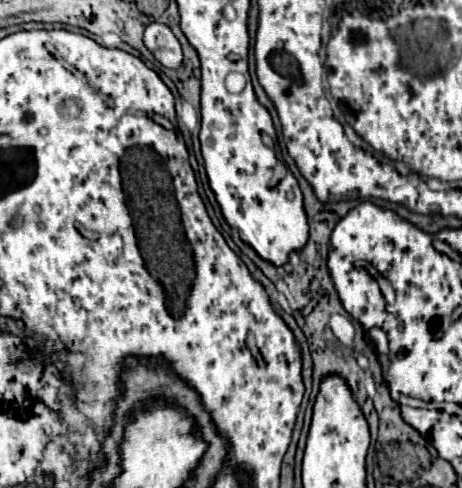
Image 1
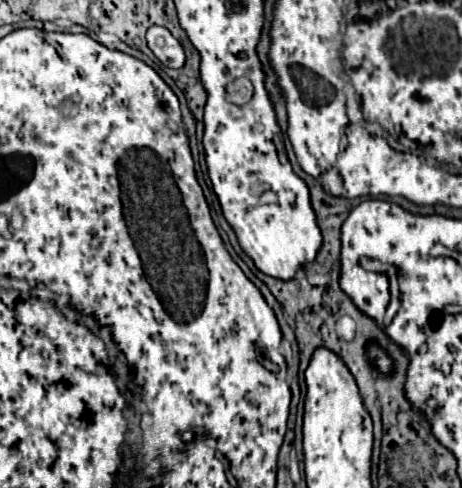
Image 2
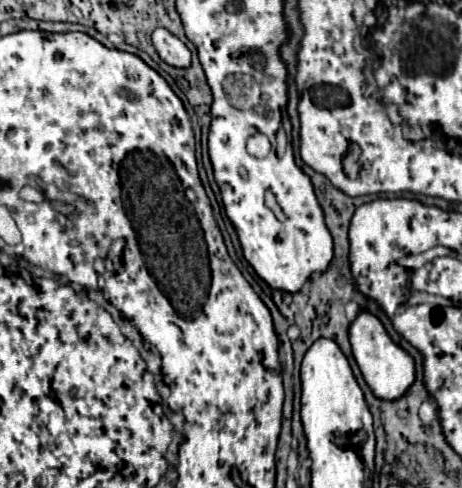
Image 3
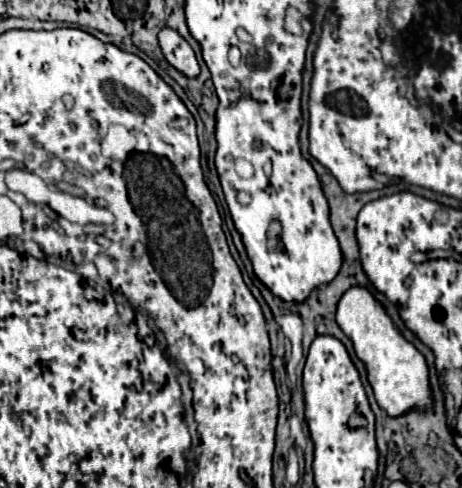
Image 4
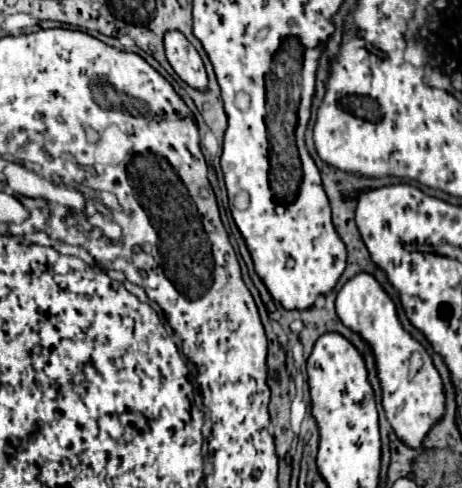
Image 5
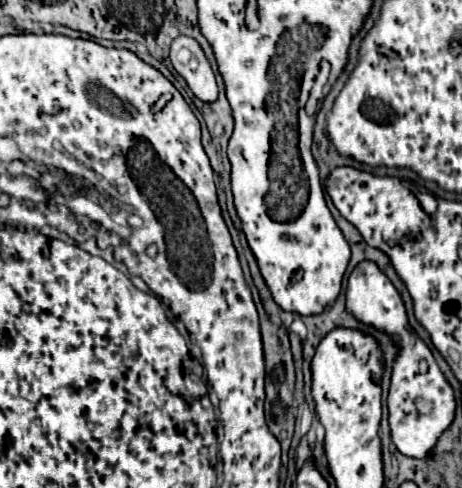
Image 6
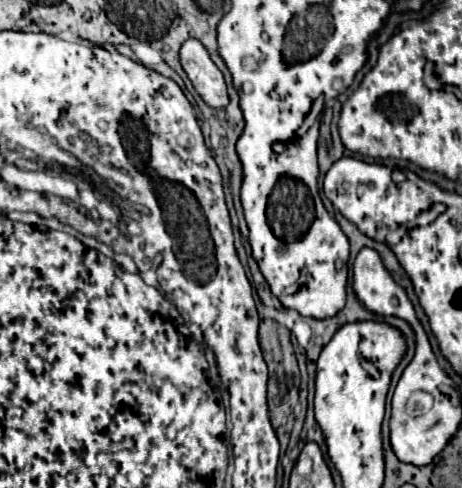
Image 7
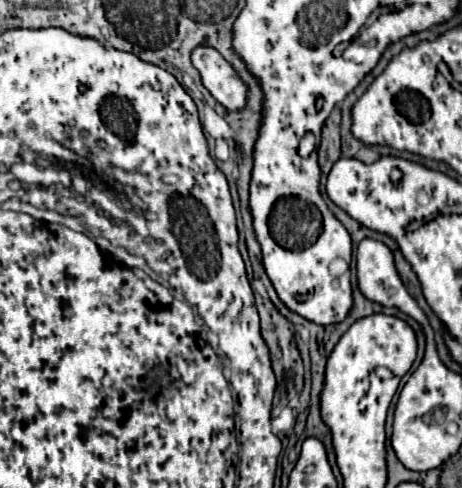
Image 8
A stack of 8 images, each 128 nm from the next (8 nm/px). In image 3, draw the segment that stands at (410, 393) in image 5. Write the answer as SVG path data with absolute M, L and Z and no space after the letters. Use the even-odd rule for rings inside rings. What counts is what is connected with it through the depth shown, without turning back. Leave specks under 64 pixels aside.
M360 312L356 320L350 324L350 342L352 352L358 362L358 368L366 380L366 384L372 388L372 392L382 400L396 400L404 394L404 388L414 382L414 360L410 354L406 354L400 346L392 342L392 338L386 334L380 320L368 312Z

